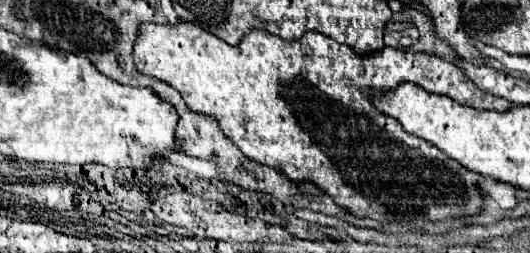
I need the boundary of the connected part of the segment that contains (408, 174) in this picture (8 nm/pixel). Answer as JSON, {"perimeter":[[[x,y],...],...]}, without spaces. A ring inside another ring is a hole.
{"perimeter":[[[179,22],[177,26],[159,26],[159,24],[143,24],[141,28],[141,34],[137,36],[137,42],[135,42],[135,52],[133,52],[133,58],[135,58],[135,66],[139,68],[139,72],[147,74],[147,76],[153,76],[161,82],[167,82],[171,84],[185,100],[185,104],[197,112],[197,114],[205,114],[205,116],[211,116],[211,118],[217,118],[217,124],[219,128],[223,130],[223,134],[249,158],[249,160],[255,160],[257,164],[265,164],[277,172],[281,172],[283,176],[287,176],[289,180],[295,180],[295,182],[311,182],[315,184],[319,190],[323,190],[339,208],[347,210],[349,214],[353,216],[359,216],[359,218],[373,218],[377,222],[391,222],[391,220],[409,220],[413,214],[423,214],[425,218],[429,218],[431,222],[435,220],[447,220],[447,218],[465,218],[465,216],[475,216],[475,214],[481,214],[483,210],[483,192],[479,188],[479,180],[481,176],[465,166],[461,166],[457,160],[453,160],[451,156],[447,156],[445,152],[441,152],[437,146],[433,146],[431,142],[423,140],[423,138],[417,138],[415,134],[409,134],[403,130],[401,122],[379,112],[373,102],[371,102],[371,90],[379,90],[379,92],[391,92],[395,90],[399,84],[403,82],[413,82],[417,86],[421,86],[423,90],[427,92],[433,92],[433,94],[443,94],[443,96],[451,96],[455,102],[459,104],[465,104],[465,106],[471,106],[471,108],[479,108],[479,110],[497,110],[497,112],[505,112],[509,108],[513,108],[513,104],[505,98],[499,98],[499,96],[493,96],[493,94],[487,94],[483,90],[479,90],[465,74],[463,70],[459,70],[457,66],[453,66],[451,62],[445,62],[433,54],[425,54],[425,52],[405,52],[405,50],[397,50],[397,48],[383,48],[381,52],[375,52],[371,56],[355,56],[355,52],[351,52],[351,48],[339,44],[339,42],[333,42],[331,38],[319,34],[319,32],[309,32],[307,36],[303,36],[301,40],[295,40],[295,42],[285,42],[283,38],[279,36],[273,36],[269,32],[263,32],[263,30],[251,30],[239,46],[229,46],[227,42],[219,40],[217,36],[205,32],[203,28],[191,24],[191,22]]]}

